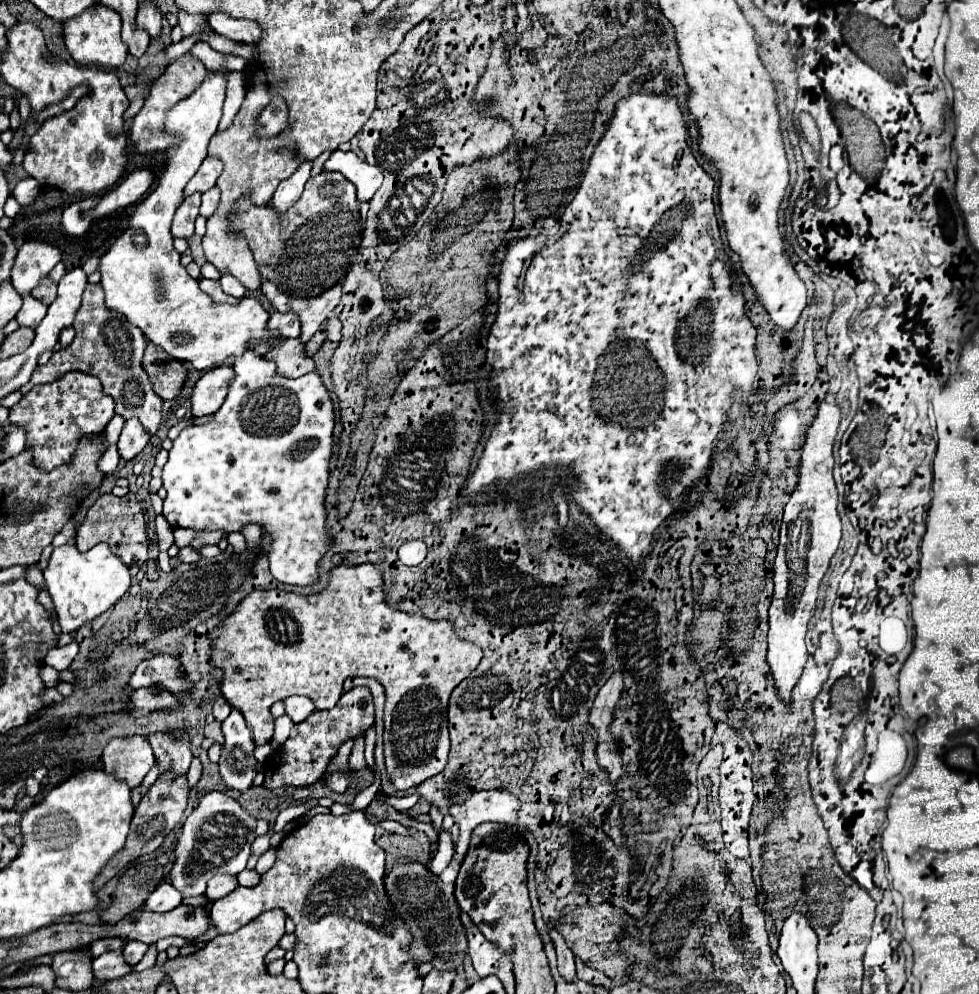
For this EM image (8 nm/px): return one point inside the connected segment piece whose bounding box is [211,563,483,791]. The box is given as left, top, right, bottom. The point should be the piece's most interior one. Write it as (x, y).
(276, 643)

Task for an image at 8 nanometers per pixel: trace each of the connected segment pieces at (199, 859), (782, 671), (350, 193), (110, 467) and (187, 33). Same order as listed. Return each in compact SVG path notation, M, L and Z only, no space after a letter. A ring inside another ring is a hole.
M223 791L207 793L195 811L183 823L183 831L179 835L175 847L175 863L171 869L171 883L175 889L187 899L205 893L207 881L217 873L237 875L245 869L249 859L249 847L255 839L257 819L247 813L235 799L231 799ZM219 853L229 853L229 861L225 861Z
M823 401L819 405L817 417L807 431L807 441L801 449L799 483L785 505L785 515L781 523L781 541L777 549L777 559L773 565L775 593L769 607L769 651L767 665L775 679L777 697L791 705L791 691L803 673L807 661L807 623L813 617L817 603L819 583L829 567L841 541L841 519L837 513L837 487L833 481L833 443L837 427L841 421L841 411L833 401Z
M323 171L307 181L299 201L283 215L277 215L269 205L257 207L249 199L241 199L233 211L233 229L245 235L263 279L275 283L285 295L313 297L337 285L353 267L363 223L355 185L341 173Z
M117 445L109 446L101 459L99 460L98 467L105 475L113 474L118 466L120 456L117 450Z
M179 9L179 27L183 31L183 39L191 37L195 31L205 31L209 27L207 15L191 15L183 9Z

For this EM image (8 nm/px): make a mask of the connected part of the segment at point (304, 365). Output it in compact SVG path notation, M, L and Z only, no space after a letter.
M287 339L281 341L277 347L269 349L263 359L275 361L277 375L281 377L299 377L305 373L311 373L315 369L313 361L305 355L305 349L299 339Z

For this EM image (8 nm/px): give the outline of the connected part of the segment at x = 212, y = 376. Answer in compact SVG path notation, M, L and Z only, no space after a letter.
M225 363L221 367L209 369L193 387L191 391L191 411L193 417L203 417L215 413L227 395L227 385L231 381L231 365Z

